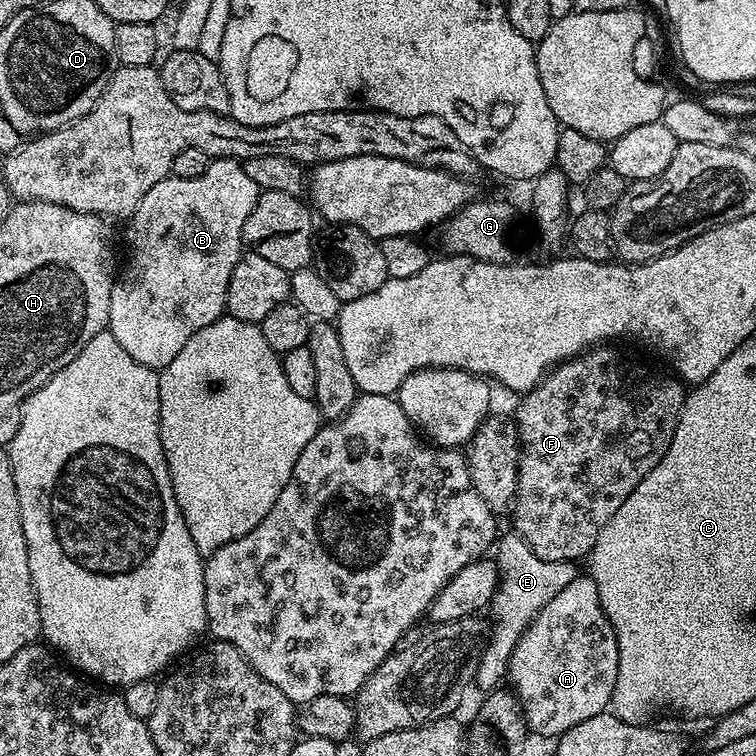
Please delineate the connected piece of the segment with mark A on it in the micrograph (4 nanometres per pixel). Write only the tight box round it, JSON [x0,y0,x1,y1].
[506,574,618,738]

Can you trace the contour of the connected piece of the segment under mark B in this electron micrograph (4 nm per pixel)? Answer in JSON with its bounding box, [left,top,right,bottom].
[107,176,252,370]

